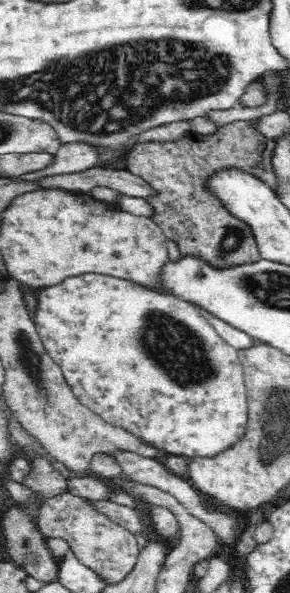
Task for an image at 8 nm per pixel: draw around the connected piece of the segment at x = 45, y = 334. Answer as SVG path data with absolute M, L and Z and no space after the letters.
M88 273L66 277L54 286L38 290L35 295L38 300L35 322L40 337L48 349L48 354L61 367L74 396L100 420L133 434L142 442L158 450L191 458L218 454L218 451L224 450L239 439L243 433L243 426L246 424L244 368L241 366L241 359L238 358L238 349L230 346L218 334L212 320L207 319L199 309L160 290L104 274Z

